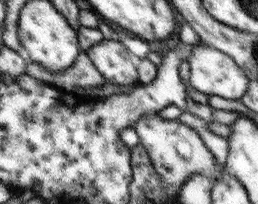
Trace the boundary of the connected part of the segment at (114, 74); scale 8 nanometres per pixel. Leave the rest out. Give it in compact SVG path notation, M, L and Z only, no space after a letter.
M103 39L86 54L104 77L105 83L133 87L139 85L137 59L122 42Z

